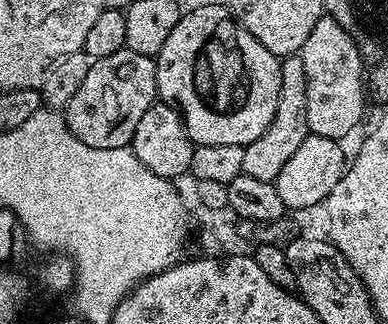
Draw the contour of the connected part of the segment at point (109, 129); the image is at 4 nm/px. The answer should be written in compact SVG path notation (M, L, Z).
M128 47L115 55L96 58L87 71L87 79L79 83L63 116L69 129L83 143L96 149L124 149L132 142L139 119L158 100L157 63L147 55L139 55Z

